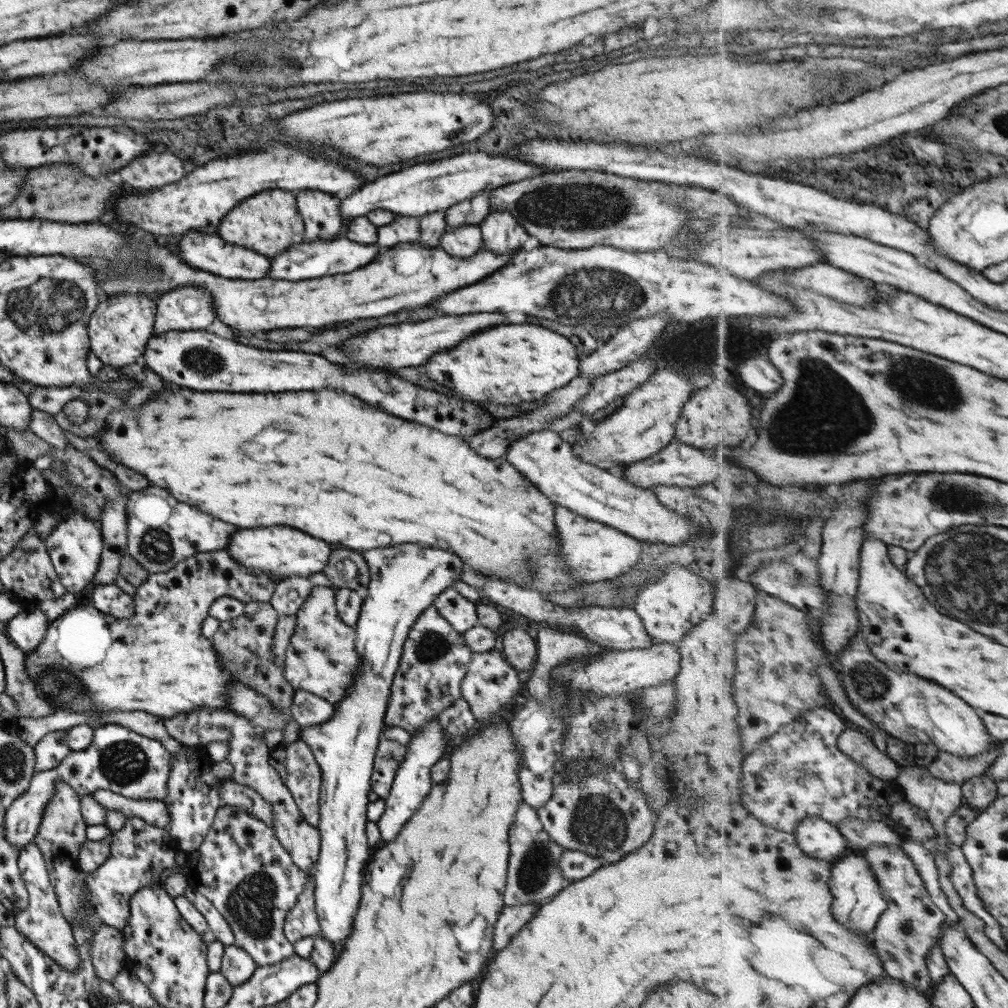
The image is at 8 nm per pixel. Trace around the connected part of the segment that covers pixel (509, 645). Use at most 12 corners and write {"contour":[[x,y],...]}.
{"contour":[[519,627],[505,631],[502,650],[516,671],[531,669],[536,643]]}

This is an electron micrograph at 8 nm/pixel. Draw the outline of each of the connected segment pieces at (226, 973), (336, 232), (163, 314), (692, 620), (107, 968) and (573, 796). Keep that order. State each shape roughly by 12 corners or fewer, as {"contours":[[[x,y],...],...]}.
{"contours":[[[236,944],[223,947],[219,973],[233,988],[256,970]],[[296,192],[303,242],[333,240],[345,220],[340,200]],[[200,286],[155,298],[153,335],[196,330],[216,317]],[[671,563],[631,608],[657,643],[712,613],[713,585]],[[99,923],[88,953],[111,984],[124,967],[122,934]],[[593,759],[553,780],[536,815],[553,842],[608,865],[657,814]]]}

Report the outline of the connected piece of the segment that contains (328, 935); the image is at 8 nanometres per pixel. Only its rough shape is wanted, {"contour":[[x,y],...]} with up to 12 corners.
{"contour":[[447,550],[360,552],[359,663],[332,717],[300,727],[320,768],[319,934],[360,899],[367,792],[417,618],[460,572]]}

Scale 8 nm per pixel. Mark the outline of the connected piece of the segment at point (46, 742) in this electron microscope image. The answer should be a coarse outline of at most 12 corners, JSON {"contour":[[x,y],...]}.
{"contour":[[63,731],[44,734],[33,748],[35,771],[57,767],[70,753]]}

